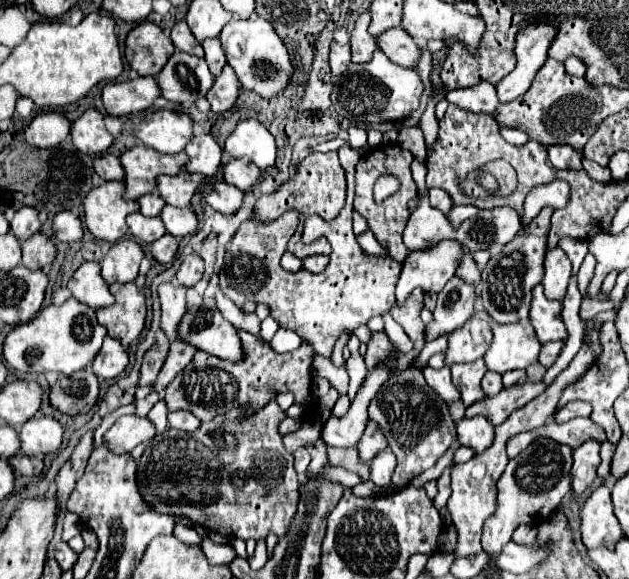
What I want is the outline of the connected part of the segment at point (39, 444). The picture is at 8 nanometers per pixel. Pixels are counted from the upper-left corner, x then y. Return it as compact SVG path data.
M35 416L21 430L21 452L43 458L57 452L63 442L63 426L51 416Z

